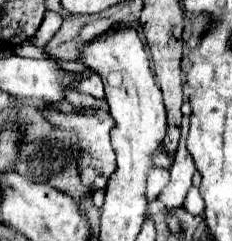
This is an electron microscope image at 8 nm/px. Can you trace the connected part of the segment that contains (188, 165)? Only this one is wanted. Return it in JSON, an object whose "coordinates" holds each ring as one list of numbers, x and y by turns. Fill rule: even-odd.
{"coordinates":[[186,126,182,128,182,136,180,136,180,146,176,150,176,156,174,156,174,164,170,168,170,182,168,186,164,188,164,192,160,196,168,196,168,204,176,204,182,206,184,202,184,196,188,192,188,188,192,186,192,174,196,172,196,166,194,166,194,158,192,154,186,150]]}

